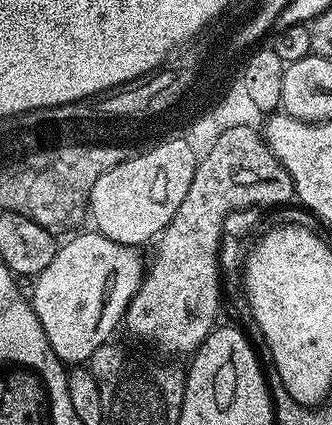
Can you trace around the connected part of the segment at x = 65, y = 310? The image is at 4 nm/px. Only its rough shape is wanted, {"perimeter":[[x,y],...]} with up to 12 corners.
{"perimeter":[[97,231],[57,248],[30,302],[55,355],[89,362],[145,260]]}

